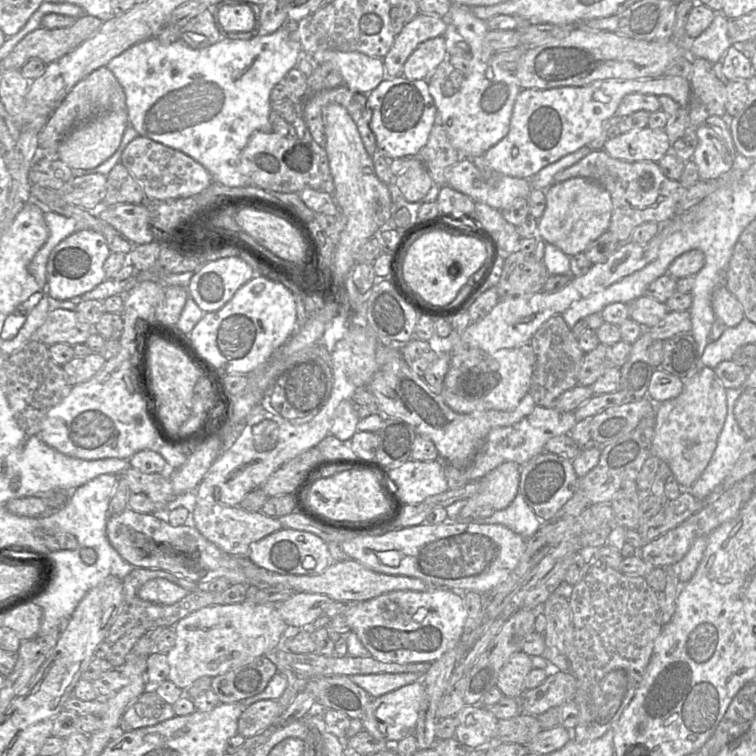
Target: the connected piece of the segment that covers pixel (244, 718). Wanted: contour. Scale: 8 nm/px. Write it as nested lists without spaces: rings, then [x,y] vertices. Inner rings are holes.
[[[261,700],[244,709],[238,721],[238,734],[245,739],[274,726],[282,713],[278,700]]]

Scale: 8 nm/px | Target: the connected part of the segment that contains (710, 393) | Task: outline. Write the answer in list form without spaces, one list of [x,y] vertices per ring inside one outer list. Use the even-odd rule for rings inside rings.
[[[704,366],[695,375],[683,379],[683,383],[683,392],[678,397],[662,403],[656,403],[651,453],[669,466],[680,486],[689,488],[701,476],[715,451],[717,439],[725,423],[728,408],[726,388],[721,384],[713,368]]]

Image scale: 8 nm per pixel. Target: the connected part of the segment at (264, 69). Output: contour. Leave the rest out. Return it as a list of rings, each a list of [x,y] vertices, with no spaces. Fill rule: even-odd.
[[[289,27],[247,40],[225,38],[200,49],[180,41],[162,44],[153,37],[128,48],[110,60],[106,67],[125,92],[129,125],[140,136],[188,155],[210,173],[213,182],[245,187],[254,185],[250,177],[241,173],[240,155],[254,132],[272,132],[270,93],[287,72],[296,67],[300,49],[301,45],[293,38]]]

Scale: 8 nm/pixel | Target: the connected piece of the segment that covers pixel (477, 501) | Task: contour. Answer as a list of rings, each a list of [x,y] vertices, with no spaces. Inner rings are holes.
[[[505,462],[486,474],[480,481],[477,493],[467,499],[459,517],[470,517],[476,509],[485,506],[496,511],[508,507],[518,494],[519,466],[514,462]]]

